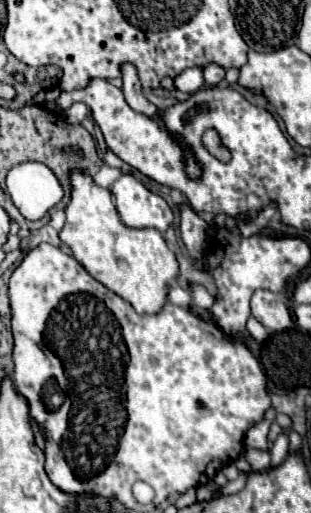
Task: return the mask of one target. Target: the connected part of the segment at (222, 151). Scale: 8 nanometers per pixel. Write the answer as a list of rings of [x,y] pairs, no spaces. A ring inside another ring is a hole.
[[[206,130],[202,136],[202,142],[206,149],[220,161],[228,162],[231,159],[230,152],[222,145],[216,130]]]

